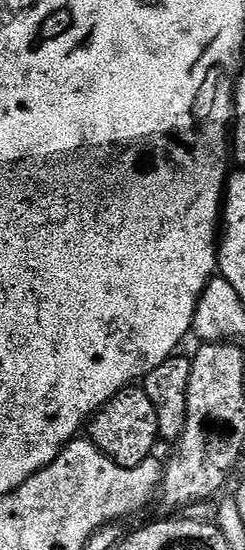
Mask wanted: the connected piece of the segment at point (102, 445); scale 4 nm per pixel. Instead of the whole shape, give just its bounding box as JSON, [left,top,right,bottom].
[90,389,160,467]

